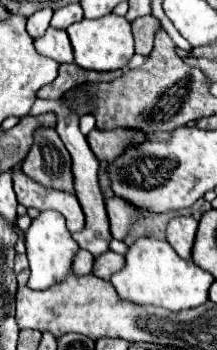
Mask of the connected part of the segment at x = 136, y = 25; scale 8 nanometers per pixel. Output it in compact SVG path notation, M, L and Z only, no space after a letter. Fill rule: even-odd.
M141 16L133 22L133 36L135 36L135 52L149 54L153 48L153 38L161 30L161 22L155 16Z

